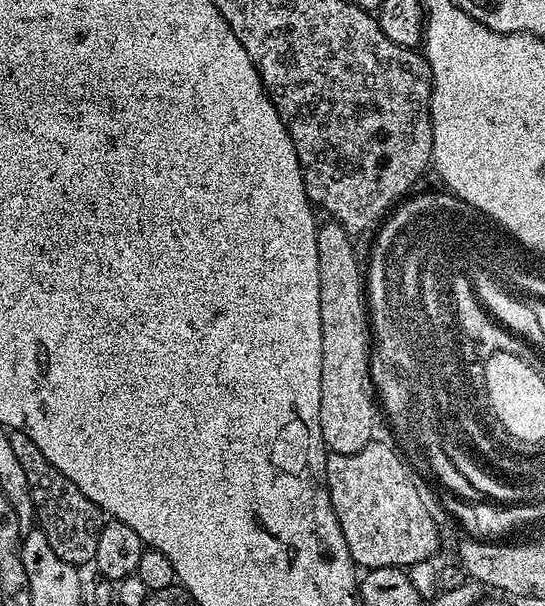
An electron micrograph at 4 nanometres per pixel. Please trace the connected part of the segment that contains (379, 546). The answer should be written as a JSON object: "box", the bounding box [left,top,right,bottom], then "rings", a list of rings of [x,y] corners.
{"box":[327,440,439,571],"rings":[[[373,440],[361,452],[333,454],[327,456],[327,487],[333,500],[333,512],[337,512],[337,524],[341,524],[341,536],[349,544],[356,567],[364,571],[377,568],[410,568],[418,562],[434,559],[439,550],[439,526],[429,507],[419,495],[419,486],[411,479],[405,463],[391,446]]]}

